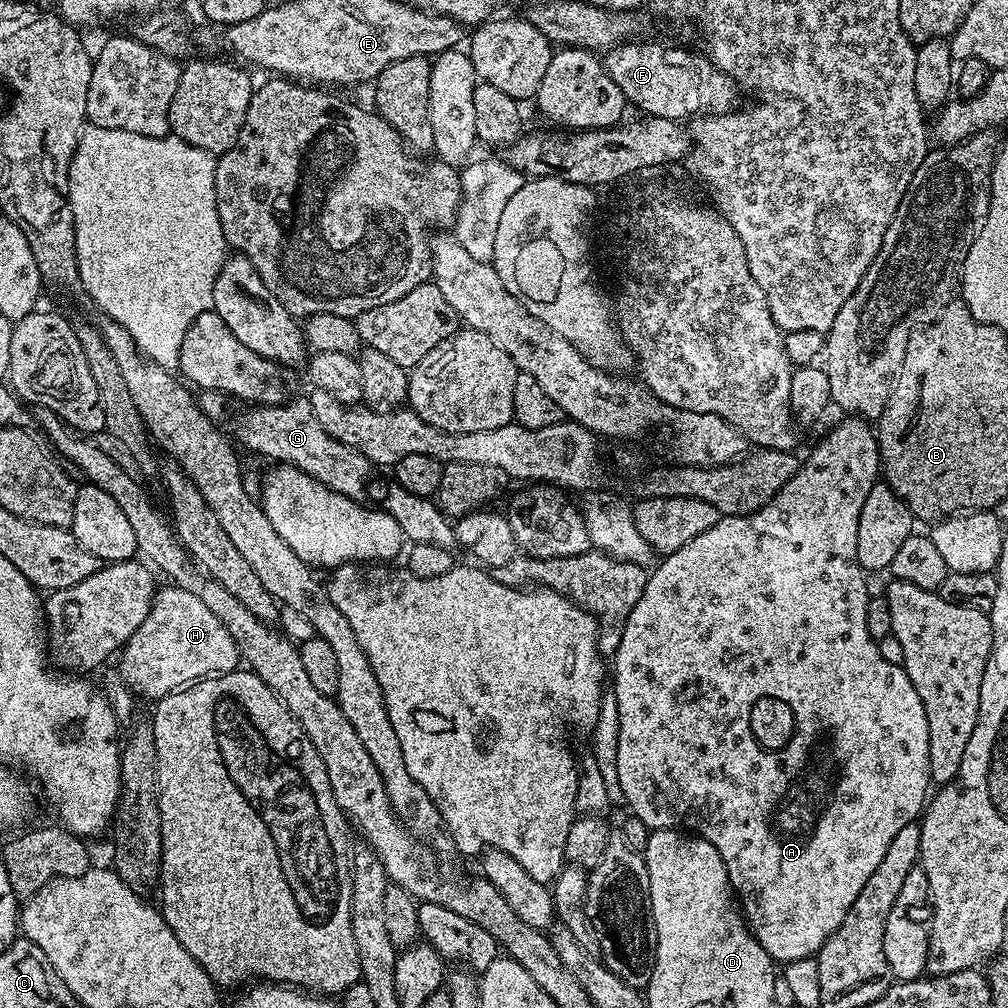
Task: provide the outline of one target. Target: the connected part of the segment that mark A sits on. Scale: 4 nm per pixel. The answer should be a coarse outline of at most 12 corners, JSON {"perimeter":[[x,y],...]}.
{"perimeter":[[873,425],[651,569],[618,781],[815,957],[932,784]]}

